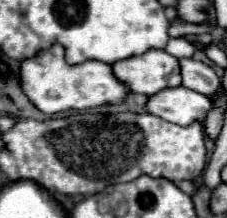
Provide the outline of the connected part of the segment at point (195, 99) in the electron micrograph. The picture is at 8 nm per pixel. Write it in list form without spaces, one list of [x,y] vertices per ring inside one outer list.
[[[175,87],[163,89],[155,93],[155,97],[149,97],[145,111],[177,125],[189,125],[193,121],[203,121],[211,105],[211,99],[205,95],[185,87]]]

